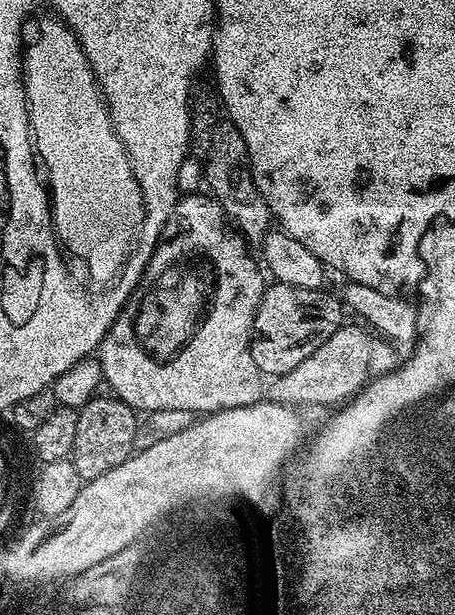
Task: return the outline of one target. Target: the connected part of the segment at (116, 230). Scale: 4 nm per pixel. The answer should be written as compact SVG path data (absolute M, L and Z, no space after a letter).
M58 17L39 18L32 18L26 24L26 47L23 53L23 92L27 94L33 150L45 176L51 221L62 250L68 256L76 255L99 285L106 285L111 271L119 267L123 251L127 251L127 239L131 239L135 223L139 223L139 191L135 191L131 171L127 171L127 159L123 159L123 151L119 151L115 135L111 135L103 92L99 90L78 37Z

